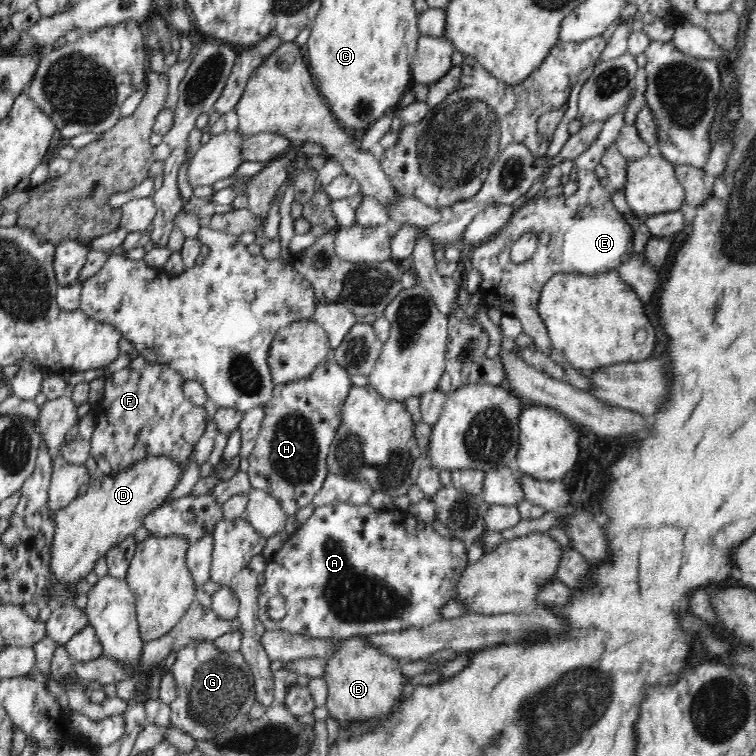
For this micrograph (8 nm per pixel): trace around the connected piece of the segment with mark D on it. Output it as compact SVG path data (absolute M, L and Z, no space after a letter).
M164 455L142 458L113 475L97 472L89 481L85 494L78 495L68 506L55 512L56 528L48 566L52 585L64 583L73 587L86 578L98 558L127 536L133 536L143 525L144 517L165 502L181 473L182 463Z

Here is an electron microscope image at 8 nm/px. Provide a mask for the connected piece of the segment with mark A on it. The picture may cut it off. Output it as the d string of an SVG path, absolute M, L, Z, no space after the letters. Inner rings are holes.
M335 502L329 505L315 507L312 516L300 524L295 530L290 532L289 537L283 545L268 559L264 573L264 584L259 586L258 596L258 618L267 630L279 631L285 633L300 635L306 638L330 638L330 639L348 639L356 636L366 636L372 634L395 633L396 631L412 629L416 627L429 627L434 622L441 620L440 608L452 600L456 594L456 584L461 578L462 571L467 566L467 548L460 537L450 538L440 535L431 525L423 521L418 521L413 515L407 515L402 520L396 520L394 512L388 512L386 509L373 508L369 503L353 505L352 503ZM274 596L282 596L286 602L286 616L280 620L274 621L268 616L266 606L268 600Z

